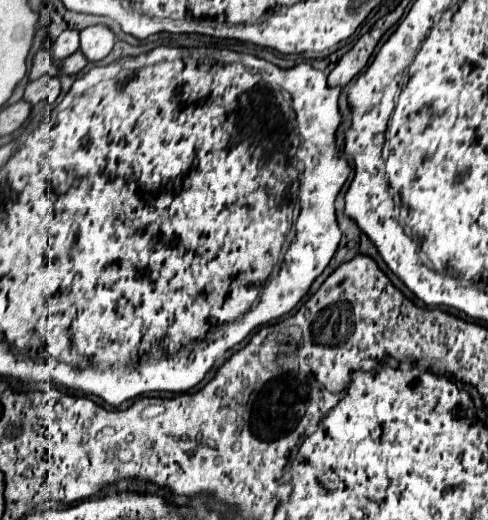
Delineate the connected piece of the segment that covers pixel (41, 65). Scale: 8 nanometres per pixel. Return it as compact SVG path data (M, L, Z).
M41 48L35 54L35 58L33 58L33 66L31 66L31 72L29 72L29 80L41 78L43 74L49 72L49 68L51 68L51 54L49 54L49 50Z

